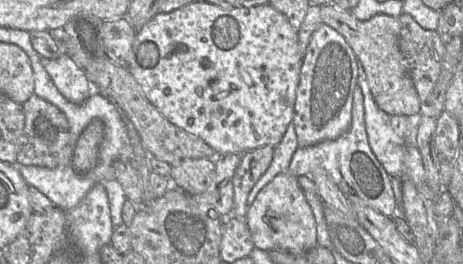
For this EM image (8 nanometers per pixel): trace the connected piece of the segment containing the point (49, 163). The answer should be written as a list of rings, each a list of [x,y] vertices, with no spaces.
[[[36,94],[23,104],[25,126],[16,150],[16,161],[22,165],[34,165],[57,168],[72,164],[75,149],[75,137],[70,132],[66,115],[55,105],[38,97]]]

